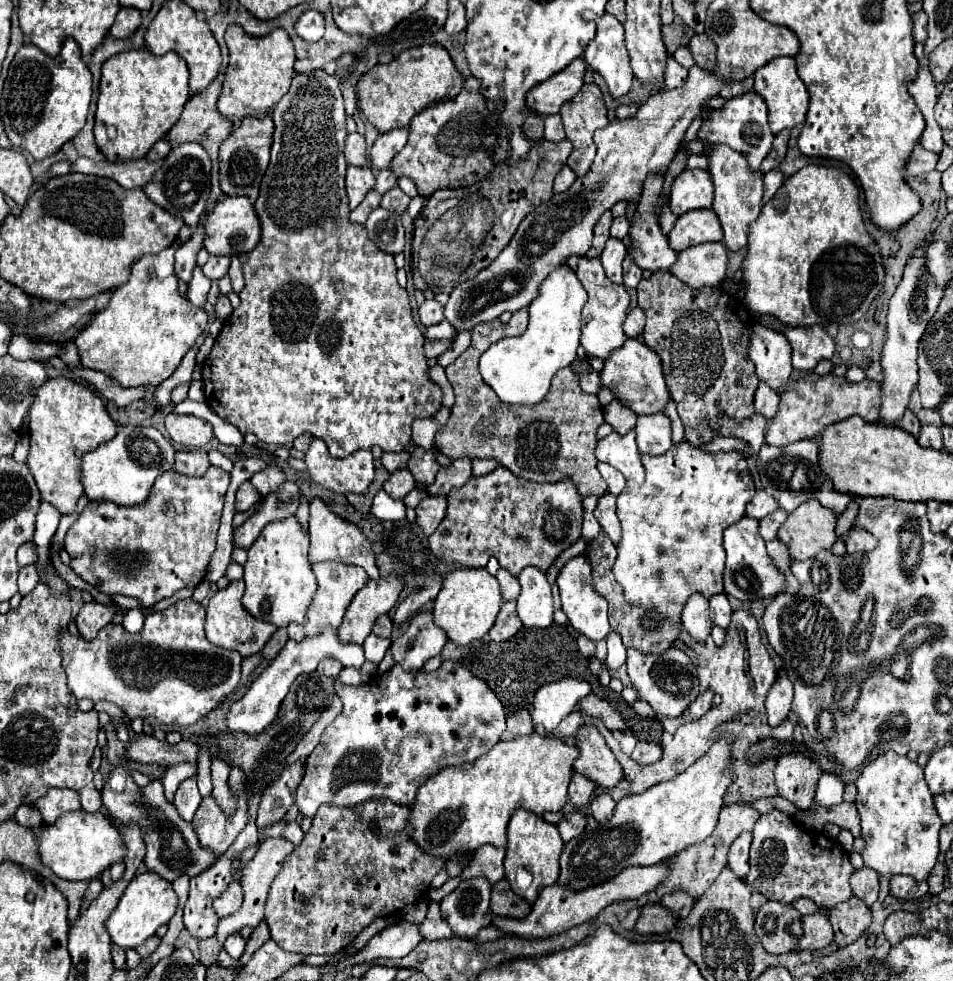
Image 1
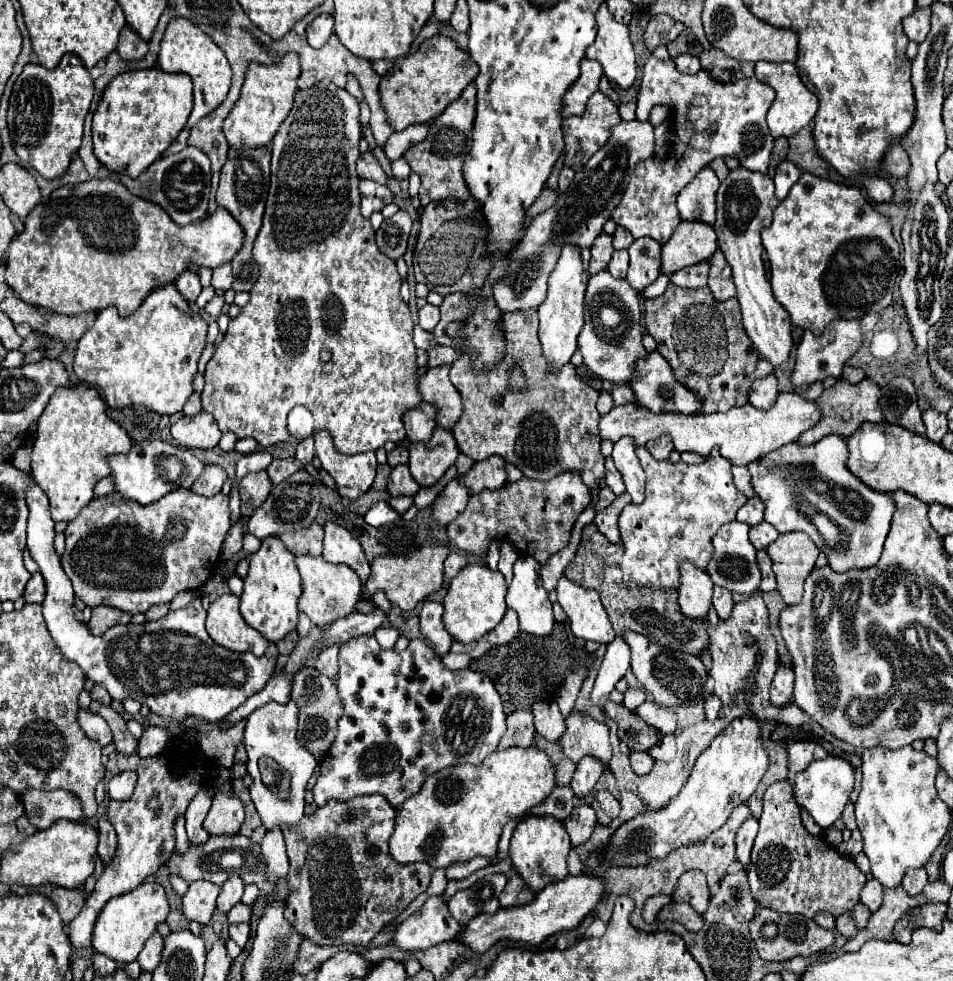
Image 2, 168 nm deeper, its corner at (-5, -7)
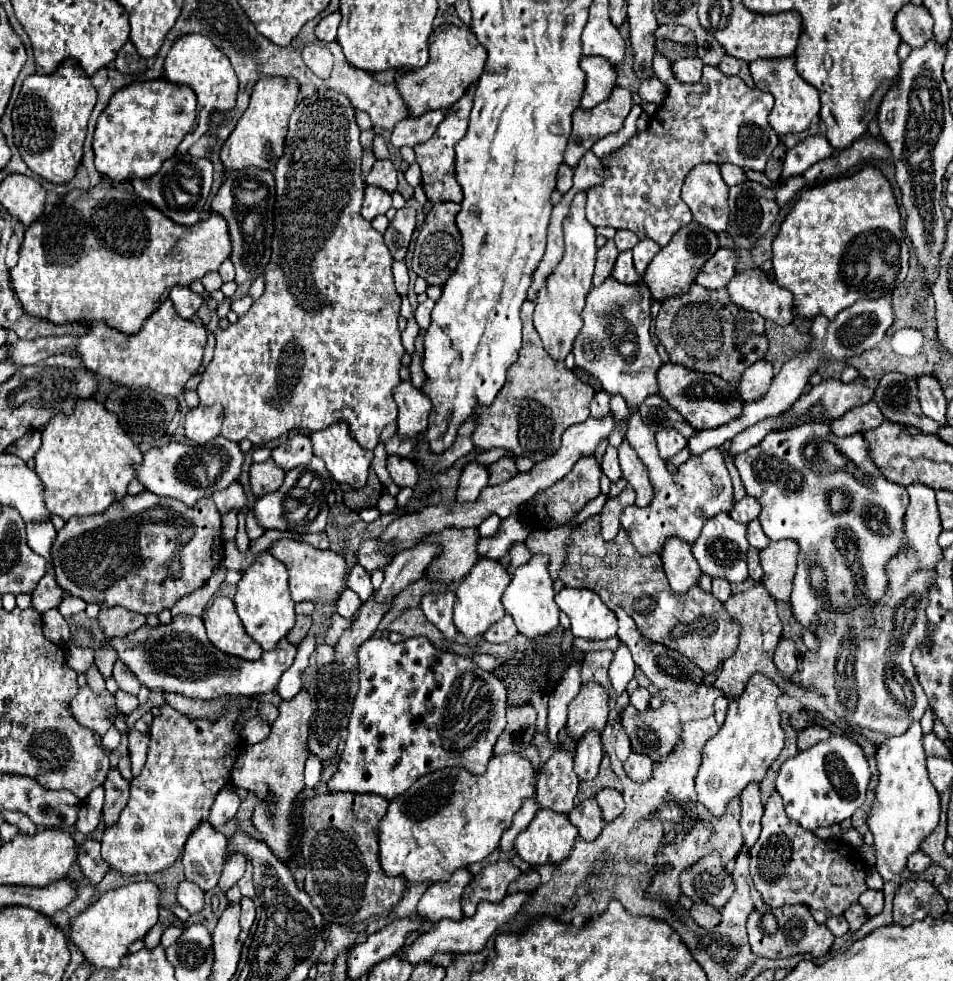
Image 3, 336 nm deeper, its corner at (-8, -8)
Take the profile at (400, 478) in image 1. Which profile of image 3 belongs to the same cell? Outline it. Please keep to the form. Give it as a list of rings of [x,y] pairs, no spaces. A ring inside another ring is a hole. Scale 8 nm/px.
[[[388,456],[388,474],[400,488],[414,488],[418,482],[418,470],[410,458]]]

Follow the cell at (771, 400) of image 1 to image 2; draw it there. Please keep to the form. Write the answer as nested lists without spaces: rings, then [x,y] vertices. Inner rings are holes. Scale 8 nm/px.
[[[767,375],[763,379],[755,379],[749,389],[749,403],[757,409],[769,409],[777,399],[777,379],[775,375]]]

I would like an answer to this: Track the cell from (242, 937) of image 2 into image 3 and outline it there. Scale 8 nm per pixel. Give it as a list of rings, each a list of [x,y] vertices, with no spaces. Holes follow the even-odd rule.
[[[244,898],[240,902],[240,908],[242,908],[242,916],[240,916],[240,928],[242,930],[250,930],[250,926],[254,924],[254,918],[256,918],[256,908],[252,904],[250,898]]]

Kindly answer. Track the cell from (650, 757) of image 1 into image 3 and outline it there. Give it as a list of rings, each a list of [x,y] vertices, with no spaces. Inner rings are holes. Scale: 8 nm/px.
[[[630,752],[628,760],[624,762],[624,770],[626,774],[636,780],[636,782],[646,782],[652,778],[652,768],[654,768],[654,762],[652,758],[644,756],[644,754],[636,754],[636,752]]]

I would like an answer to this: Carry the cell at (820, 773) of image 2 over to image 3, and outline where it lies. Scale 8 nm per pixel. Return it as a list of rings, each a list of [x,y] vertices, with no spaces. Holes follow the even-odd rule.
[[[830,736],[828,740],[786,760],[778,772],[776,790],[784,800],[788,816],[802,828],[816,830],[850,818],[864,802],[868,780],[870,770],[862,748],[850,738]]]

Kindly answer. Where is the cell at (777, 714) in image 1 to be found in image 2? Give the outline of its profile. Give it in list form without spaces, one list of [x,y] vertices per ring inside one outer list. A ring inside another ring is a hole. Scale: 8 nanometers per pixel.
[[[779,665],[777,673],[771,683],[771,699],[773,703],[789,703],[793,697],[793,683],[795,683],[795,673],[787,665]]]

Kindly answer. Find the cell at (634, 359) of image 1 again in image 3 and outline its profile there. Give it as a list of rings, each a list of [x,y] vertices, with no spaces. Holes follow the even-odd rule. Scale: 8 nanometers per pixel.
[[[662,364],[658,372],[658,394],[662,400],[666,400],[676,412],[682,414],[682,418],[694,428],[694,430],[708,430],[718,428],[722,424],[728,424],[742,412],[742,398],[738,390],[732,390],[728,382],[720,380],[716,374],[702,374],[702,372],[690,372],[688,368],[680,364]]]

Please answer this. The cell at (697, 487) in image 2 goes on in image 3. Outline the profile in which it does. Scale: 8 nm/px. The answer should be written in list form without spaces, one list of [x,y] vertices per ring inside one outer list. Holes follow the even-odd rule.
[[[630,414],[628,418],[626,440],[632,444],[632,448],[644,462],[650,476],[650,484],[654,488],[654,498],[648,506],[644,508],[628,506],[620,516],[620,524],[626,530],[638,554],[642,556],[660,554],[668,538],[680,538],[688,544],[694,544],[706,520],[710,520],[720,512],[730,514],[734,504],[734,490],[730,474],[724,464],[724,452],[720,448],[708,448],[704,454],[692,456],[678,468],[678,472],[672,474],[666,470],[666,462],[658,454],[654,434],[646,428],[646,424],[638,414]]]

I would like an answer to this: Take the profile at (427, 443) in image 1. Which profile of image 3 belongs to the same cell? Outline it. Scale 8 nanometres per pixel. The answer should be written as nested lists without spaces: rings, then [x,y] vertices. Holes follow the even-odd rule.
[[[402,382],[396,392],[394,400],[398,404],[398,436],[416,438],[428,428],[428,416],[432,410],[432,402],[420,390],[416,390],[410,382]]]

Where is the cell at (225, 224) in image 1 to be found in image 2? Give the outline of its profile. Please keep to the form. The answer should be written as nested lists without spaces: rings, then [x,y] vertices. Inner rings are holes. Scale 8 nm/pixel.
[[[111,177],[89,179],[75,187],[75,191],[71,189],[71,193],[53,193],[51,201],[39,203],[31,211],[25,219],[25,231],[9,245],[5,281],[25,303],[45,307],[59,315],[101,311],[113,305],[123,317],[129,317],[153,289],[175,283],[191,263],[209,269],[231,263],[233,255],[241,249],[241,239],[241,227],[237,227],[237,221],[223,207],[217,207],[217,211],[203,221],[177,225],[161,207],[139,199],[125,189],[121,181]]]

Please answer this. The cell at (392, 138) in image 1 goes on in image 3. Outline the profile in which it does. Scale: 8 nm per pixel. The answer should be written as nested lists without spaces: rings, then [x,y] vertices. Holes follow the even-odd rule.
[[[442,108],[442,110],[426,112],[420,118],[400,120],[392,130],[392,144],[396,148],[402,148],[402,146],[416,146],[426,142],[436,132],[436,126],[444,120],[444,114],[446,110]]]

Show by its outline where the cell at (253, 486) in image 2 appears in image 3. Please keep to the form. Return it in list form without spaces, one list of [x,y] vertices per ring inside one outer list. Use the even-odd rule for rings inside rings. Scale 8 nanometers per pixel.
[[[272,458],[260,464],[252,464],[250,468],[250,492],[254,498],[276,492],[282,486],[282,480],[284,480],[284,472],[276,468]]]

